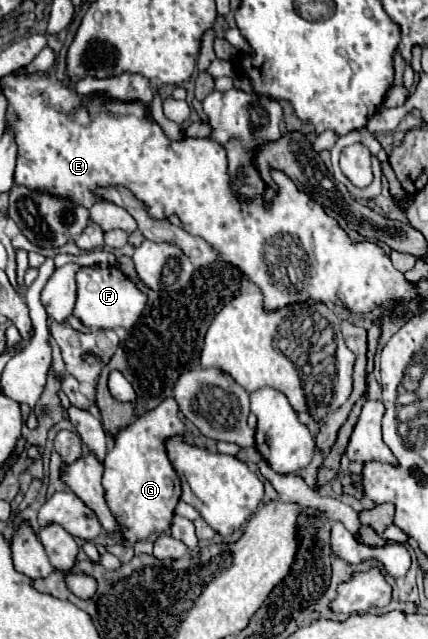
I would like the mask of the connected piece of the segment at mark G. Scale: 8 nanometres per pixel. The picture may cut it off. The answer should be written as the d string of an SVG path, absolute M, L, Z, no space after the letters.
M166 397L152 411L146 411L126 429L120 429L104 459L102 483L106 489L106 501L116 519L128 529L118 535L126 537L130 543L170 529L174 507L180 499L180 479L166 453L166 439L174 435L180 435L186 443L194 445L192 433L178 419L178 405L174 397Z

